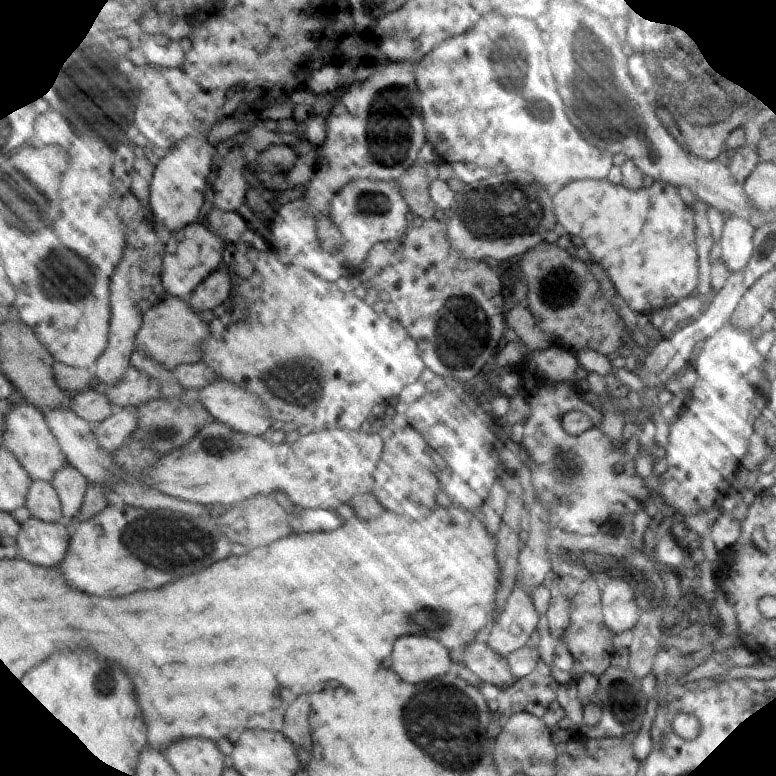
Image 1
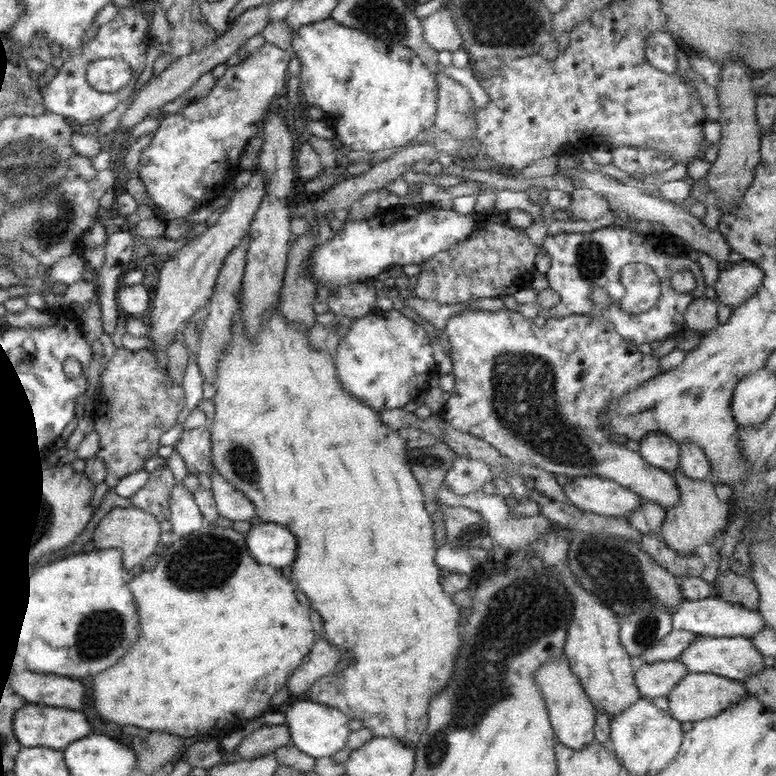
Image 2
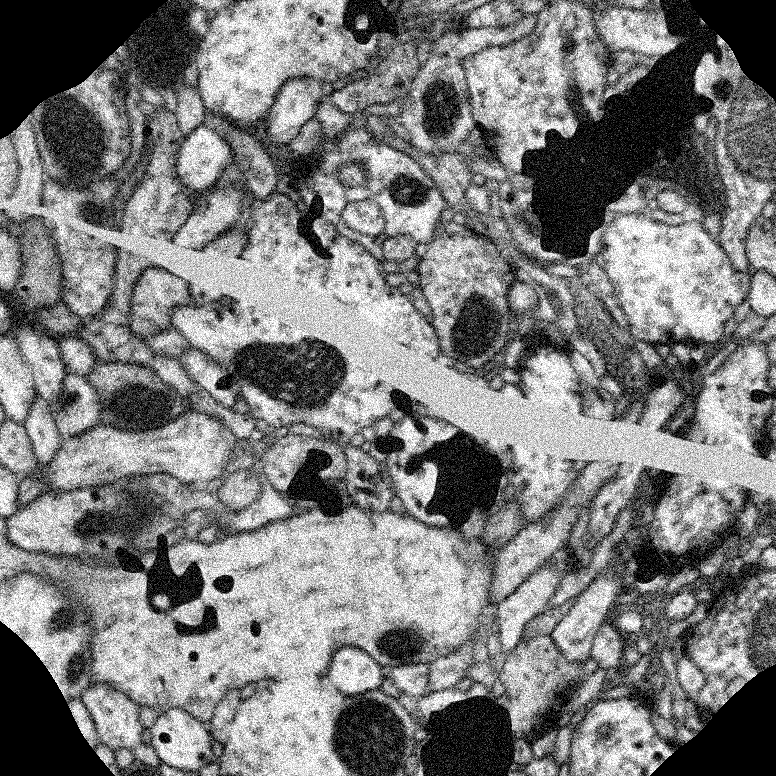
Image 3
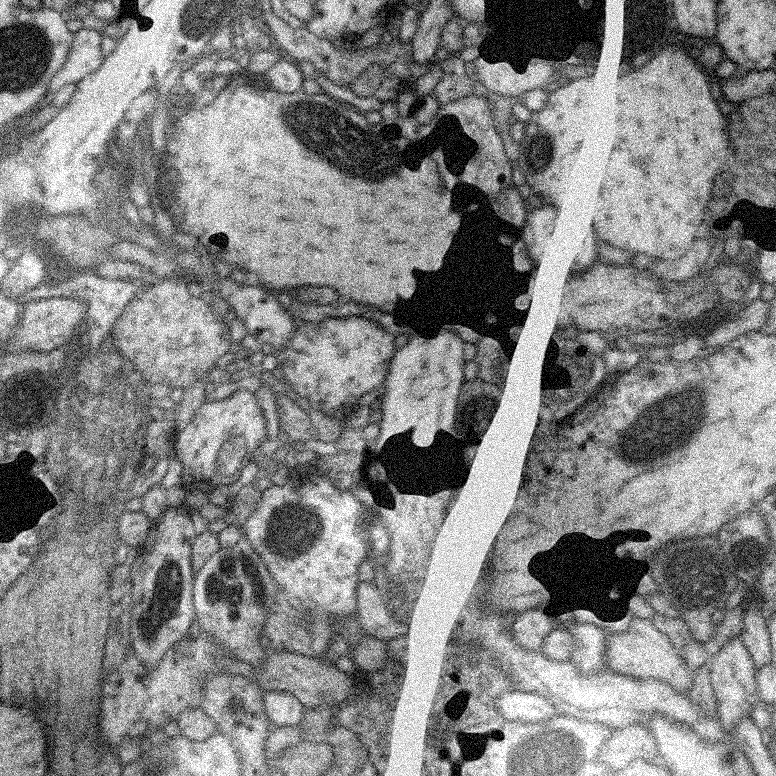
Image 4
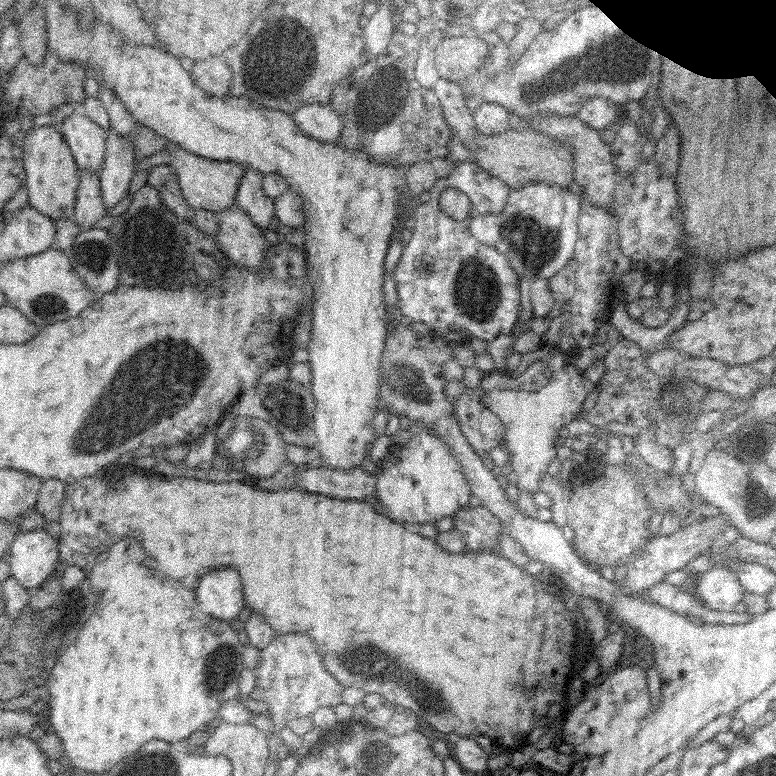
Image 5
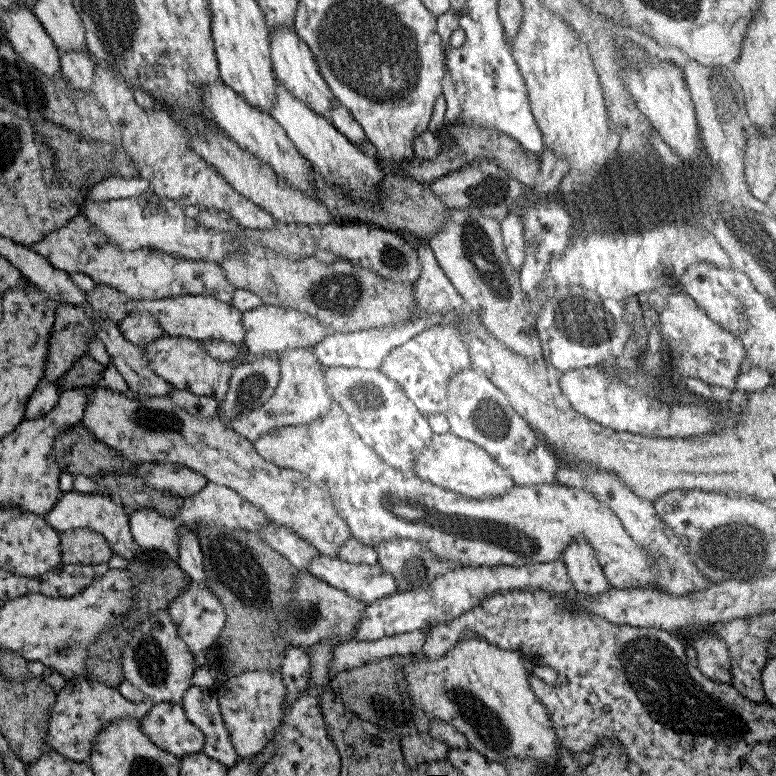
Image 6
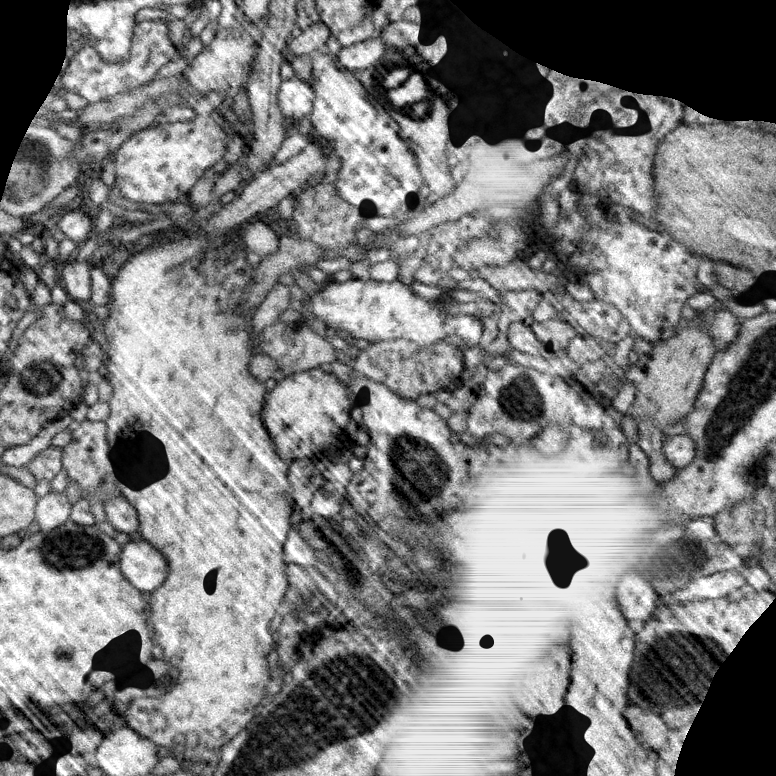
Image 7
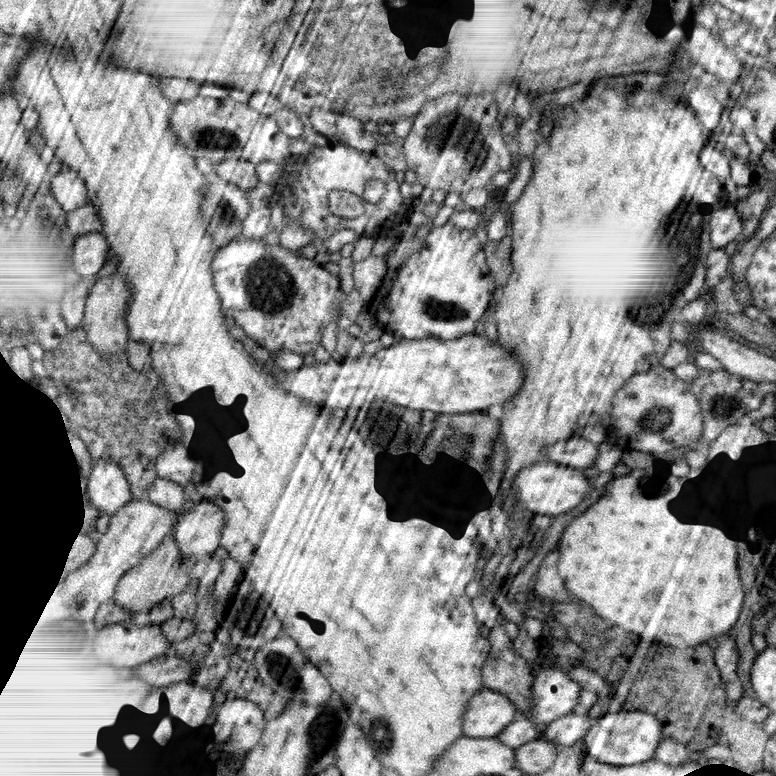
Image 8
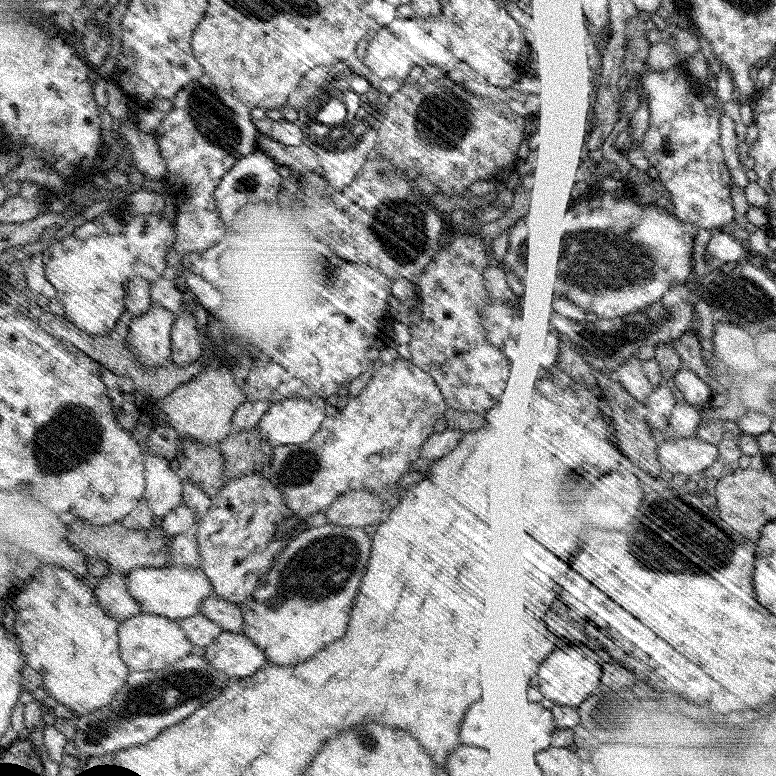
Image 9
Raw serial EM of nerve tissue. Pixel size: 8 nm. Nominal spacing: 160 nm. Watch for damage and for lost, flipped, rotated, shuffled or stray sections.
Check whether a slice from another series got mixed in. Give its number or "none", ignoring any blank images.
6

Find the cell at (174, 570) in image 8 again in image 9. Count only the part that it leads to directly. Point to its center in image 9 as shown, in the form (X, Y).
(205, 410)

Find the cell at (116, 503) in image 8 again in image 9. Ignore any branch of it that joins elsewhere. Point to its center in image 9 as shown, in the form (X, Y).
(90, 269)

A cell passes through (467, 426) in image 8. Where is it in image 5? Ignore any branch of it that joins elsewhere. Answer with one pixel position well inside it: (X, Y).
(251, 448)

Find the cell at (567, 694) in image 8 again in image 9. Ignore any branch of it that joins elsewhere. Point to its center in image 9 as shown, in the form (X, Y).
(568, 677)

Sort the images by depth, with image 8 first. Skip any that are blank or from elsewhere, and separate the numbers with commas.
8, 4, 5, 7, 2, 3, 1, 9

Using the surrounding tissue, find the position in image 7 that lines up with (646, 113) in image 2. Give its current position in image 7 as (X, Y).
(621, 266)

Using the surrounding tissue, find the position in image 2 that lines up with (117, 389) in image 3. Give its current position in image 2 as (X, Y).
(626, 569)

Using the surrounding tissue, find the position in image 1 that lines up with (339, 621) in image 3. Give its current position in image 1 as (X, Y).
(388, 607)

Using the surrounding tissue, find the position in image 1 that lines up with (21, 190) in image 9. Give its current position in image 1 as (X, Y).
(206, 58)

